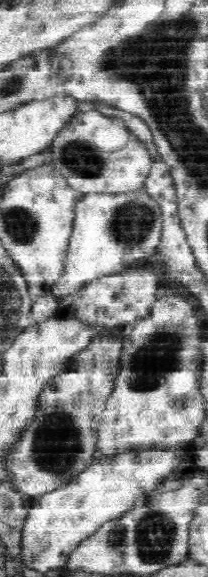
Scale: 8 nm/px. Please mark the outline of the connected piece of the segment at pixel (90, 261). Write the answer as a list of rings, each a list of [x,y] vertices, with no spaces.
[[[145,189],[121,191],[121,193],[85,193],[74,207],[75,219],[66,251],[66,265],[61,281],[54,287],[57,294],[71,294],[91,281],[106,274],[128,269],[140,260],[148,259],[157,253],[162,238],[162,213],[157,201]]]

